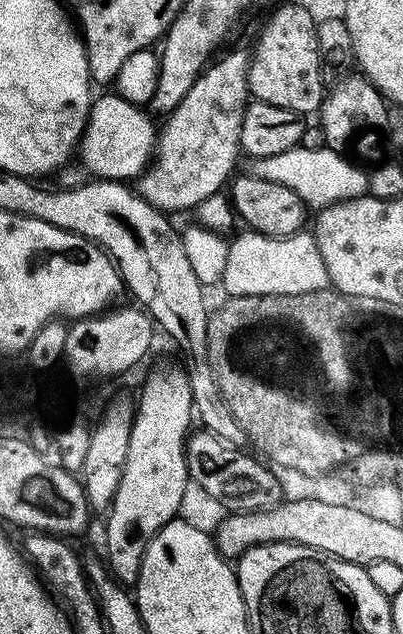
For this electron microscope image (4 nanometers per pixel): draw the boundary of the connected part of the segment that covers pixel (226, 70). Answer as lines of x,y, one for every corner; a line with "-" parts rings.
229,51
221,60
210,62
202,71
187,95
177,108
164,120
165,128
160,128
156,136
155,154
148,167
140,174
135,183
135,190
142,199
156,207
158,211
172,213
196,208
205,198
218,194
221,186
230,182
234,174
233,166
241,151
241,126
243,113
251,102
249,94
249,60
250,52

